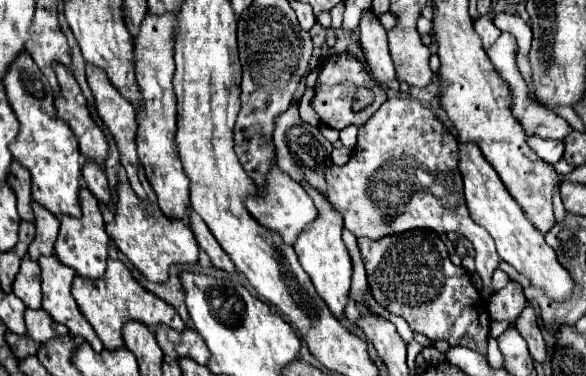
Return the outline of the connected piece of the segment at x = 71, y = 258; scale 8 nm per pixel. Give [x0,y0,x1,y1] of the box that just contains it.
[56,188,108,280]

